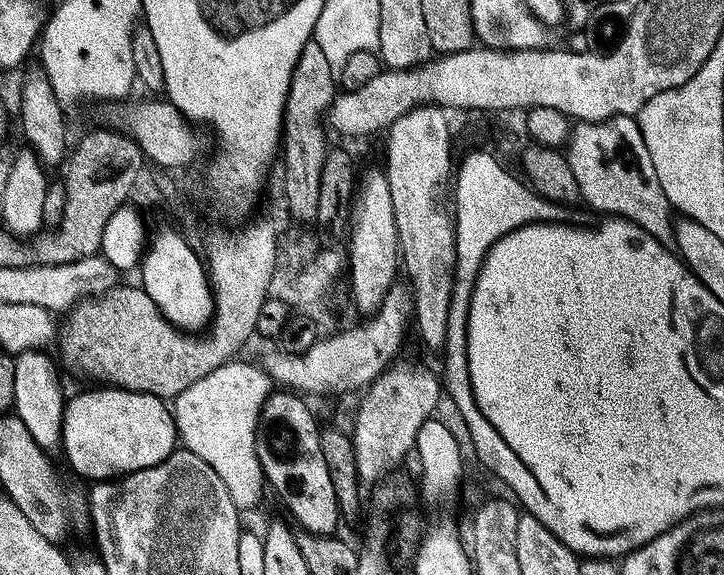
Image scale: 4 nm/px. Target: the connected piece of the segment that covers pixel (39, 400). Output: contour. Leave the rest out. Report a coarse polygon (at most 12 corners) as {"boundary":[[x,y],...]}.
{"boundary":[[47,351],[14,356],[14,415],[45,450],[64,439],[66,395]]}

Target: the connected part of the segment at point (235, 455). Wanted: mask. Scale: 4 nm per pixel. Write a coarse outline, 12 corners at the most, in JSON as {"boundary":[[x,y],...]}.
{"boundary":[[229,362],[174,401],[179,443],[235,506],[259,502],[260,412],[274,381]]}

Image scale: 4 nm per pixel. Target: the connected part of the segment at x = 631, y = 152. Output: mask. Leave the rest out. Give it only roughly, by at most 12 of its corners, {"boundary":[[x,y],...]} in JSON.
{"boundary":[[636,116],[577,123],[566,155],[593,213],[673,239]]}

